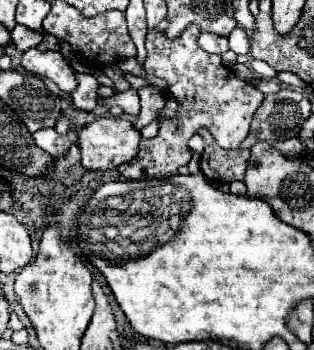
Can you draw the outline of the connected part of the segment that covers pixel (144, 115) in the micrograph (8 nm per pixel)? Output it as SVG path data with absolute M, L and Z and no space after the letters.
M154 85L145 86L138 90L140 97L140 103L142 103L142 109L140 109L140 115L138 115L138 121L134 123L136 129L142 129L146 127L150 121L158 119L158 115L162 113L162 109L166 107L166 99L164 94L158 90Z

